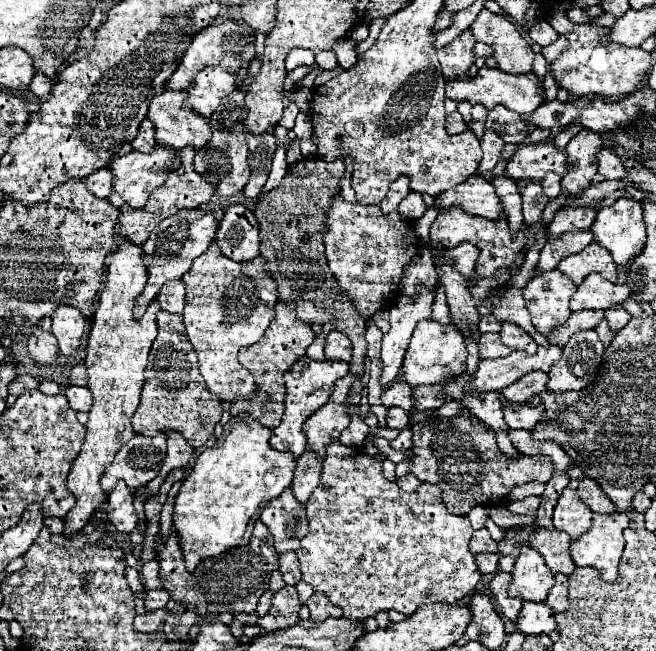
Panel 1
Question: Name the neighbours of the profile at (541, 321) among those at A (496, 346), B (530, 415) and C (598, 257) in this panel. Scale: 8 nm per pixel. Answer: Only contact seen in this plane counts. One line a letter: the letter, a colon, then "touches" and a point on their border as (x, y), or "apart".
A: apart
B: apart
C: touches (567, 276)

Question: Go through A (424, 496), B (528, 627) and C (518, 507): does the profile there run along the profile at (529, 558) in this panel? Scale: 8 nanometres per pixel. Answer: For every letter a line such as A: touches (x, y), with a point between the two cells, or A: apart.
A: apart
B: touches (533, 602)
C: apart

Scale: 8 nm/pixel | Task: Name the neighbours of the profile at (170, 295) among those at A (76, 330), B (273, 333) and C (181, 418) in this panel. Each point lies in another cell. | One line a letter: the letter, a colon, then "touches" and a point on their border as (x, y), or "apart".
A: apart
B: apart
C: touches (170, 311)

